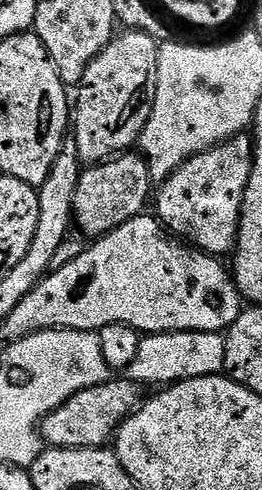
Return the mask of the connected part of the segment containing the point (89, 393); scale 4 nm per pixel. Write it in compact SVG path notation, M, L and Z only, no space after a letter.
M125 375L118 377L121 377L118 381L107 379L95 387L87 387L71 395L71 399L67 399L67 403L63 403L58 409L52 409L42 421L41 433L44 444L54 449L99 449L108 446L116 438L121 424L137 410L143 400L142 386L138 382Z

